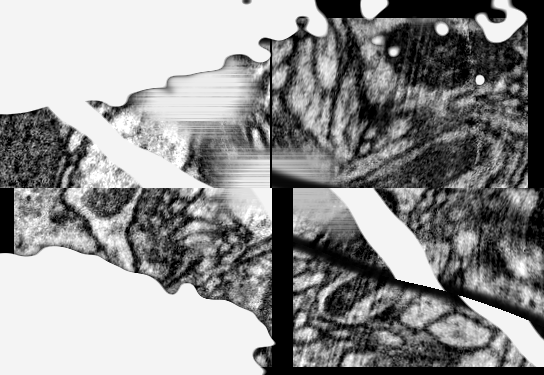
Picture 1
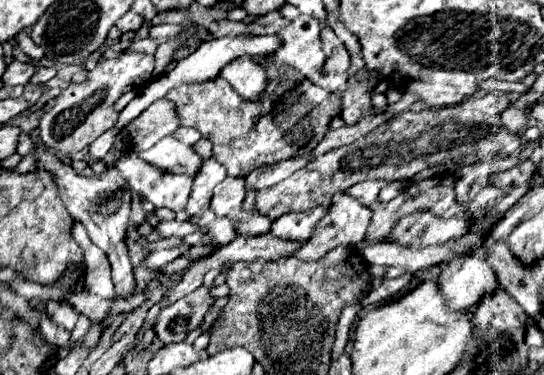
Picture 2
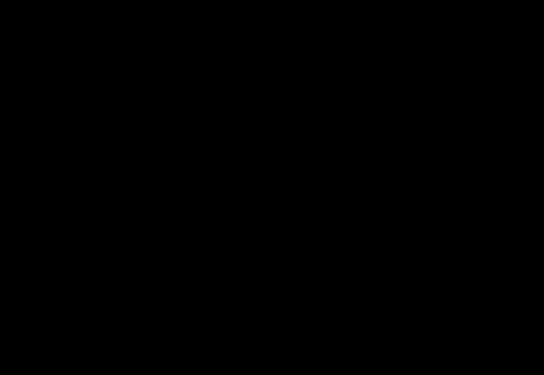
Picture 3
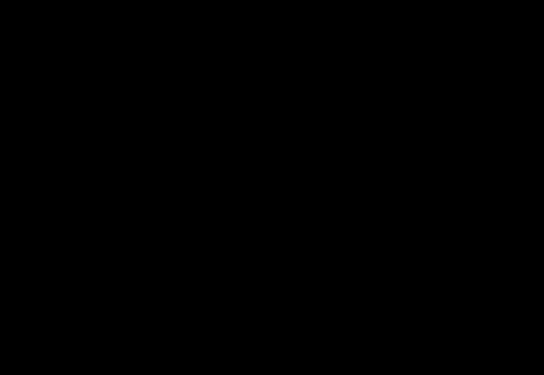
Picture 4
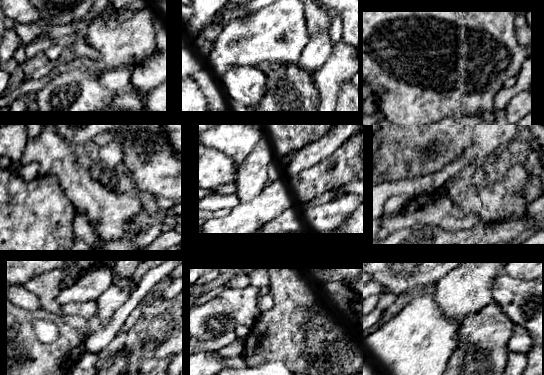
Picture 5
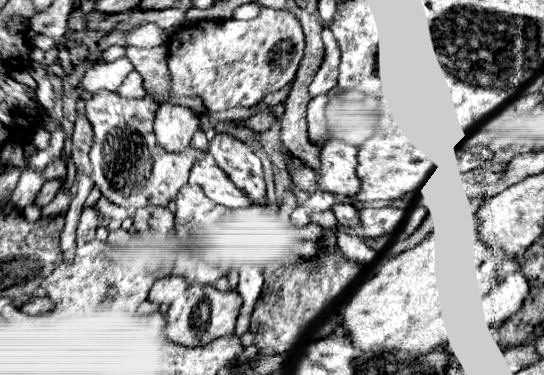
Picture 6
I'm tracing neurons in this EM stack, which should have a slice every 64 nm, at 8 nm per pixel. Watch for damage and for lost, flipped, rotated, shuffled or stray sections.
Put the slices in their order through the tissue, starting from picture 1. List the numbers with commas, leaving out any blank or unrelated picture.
1, 2, 5, 6

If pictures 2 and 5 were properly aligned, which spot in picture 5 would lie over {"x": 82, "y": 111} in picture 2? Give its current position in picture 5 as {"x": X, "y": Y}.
{"x": 77, "y": 86}

